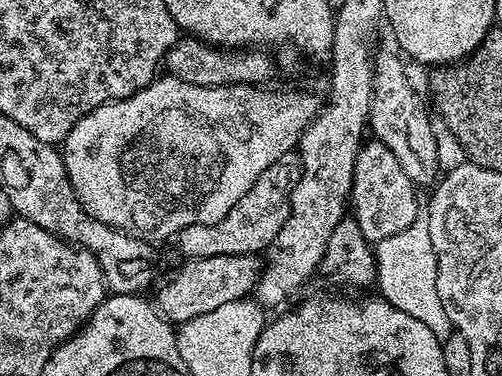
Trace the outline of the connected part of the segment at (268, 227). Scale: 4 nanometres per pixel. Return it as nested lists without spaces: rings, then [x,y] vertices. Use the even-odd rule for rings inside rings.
[[[287,161],[269,165],[257,181],[253,181],[253,189],[225,213],[225,217],[209,225],[189,225],[181,229],[177,236],[179,251],[184,260],[201,257],[225,257],[226,255],[255,255],[266,252],[271,242],[281,233],[281,225],[287,220],[291,188],[295,186],[297,171]]]

